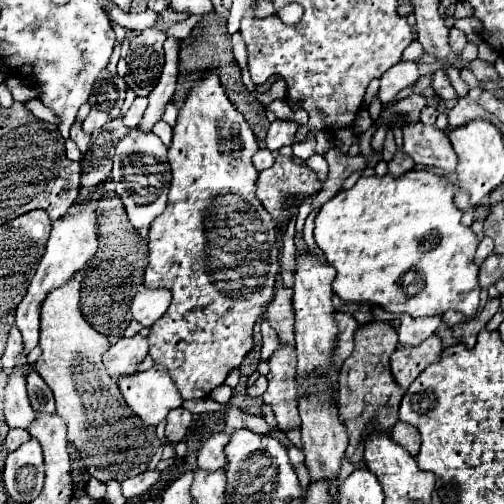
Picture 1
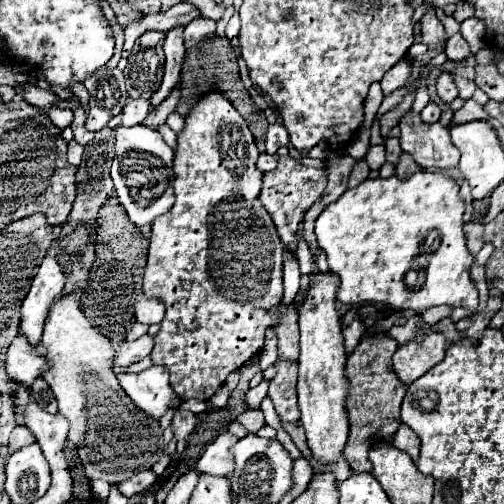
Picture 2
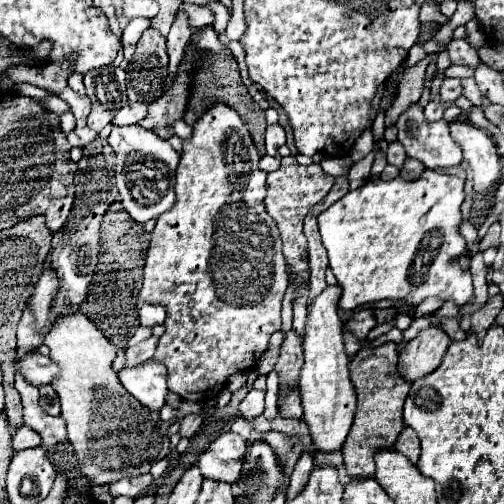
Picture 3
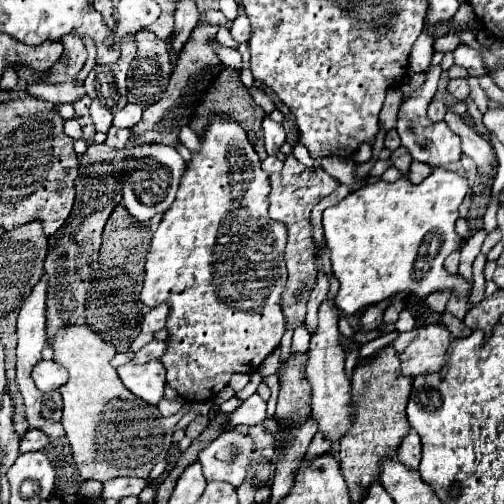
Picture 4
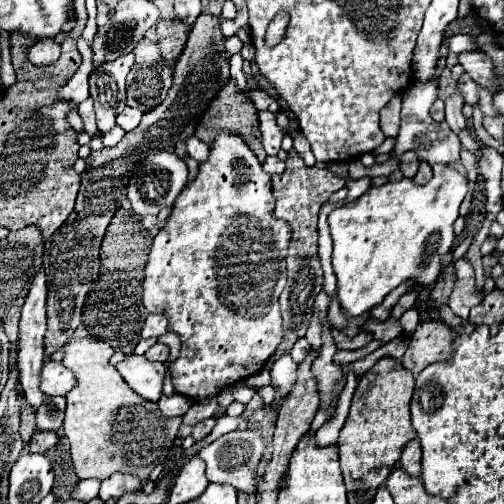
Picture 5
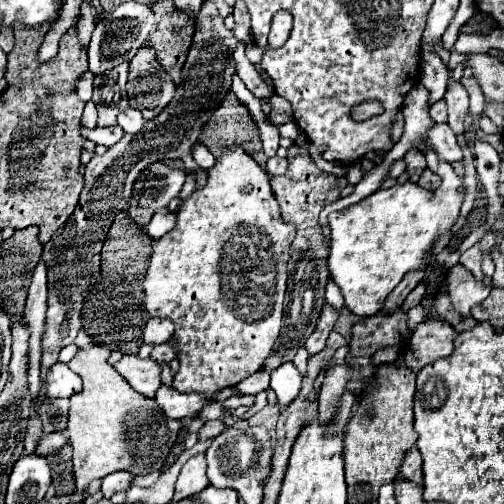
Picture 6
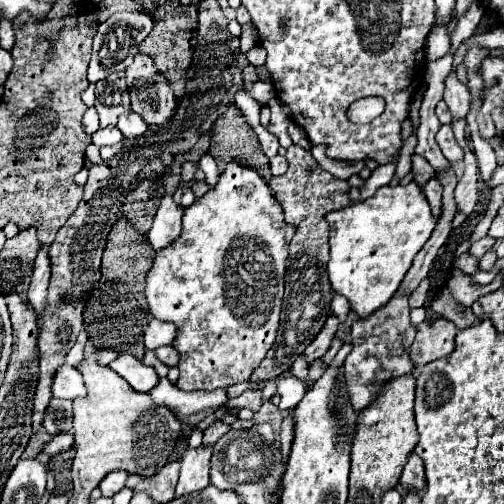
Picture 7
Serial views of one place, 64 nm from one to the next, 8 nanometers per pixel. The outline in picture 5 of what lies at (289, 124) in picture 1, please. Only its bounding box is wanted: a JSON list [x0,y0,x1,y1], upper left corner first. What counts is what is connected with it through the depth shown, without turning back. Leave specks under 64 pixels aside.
[260,112,284,154]

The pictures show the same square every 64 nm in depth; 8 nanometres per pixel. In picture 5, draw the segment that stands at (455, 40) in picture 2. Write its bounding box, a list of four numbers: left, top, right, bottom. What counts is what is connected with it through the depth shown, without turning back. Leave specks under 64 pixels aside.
[458,50,500,92]

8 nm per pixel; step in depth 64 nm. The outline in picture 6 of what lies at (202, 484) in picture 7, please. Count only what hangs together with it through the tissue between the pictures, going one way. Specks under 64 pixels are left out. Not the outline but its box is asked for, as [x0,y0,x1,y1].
[172,454,210,502]

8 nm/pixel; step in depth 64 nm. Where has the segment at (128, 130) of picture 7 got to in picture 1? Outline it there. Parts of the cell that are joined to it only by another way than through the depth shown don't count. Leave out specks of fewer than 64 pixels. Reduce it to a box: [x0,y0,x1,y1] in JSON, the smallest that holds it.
[124,96,148,128]

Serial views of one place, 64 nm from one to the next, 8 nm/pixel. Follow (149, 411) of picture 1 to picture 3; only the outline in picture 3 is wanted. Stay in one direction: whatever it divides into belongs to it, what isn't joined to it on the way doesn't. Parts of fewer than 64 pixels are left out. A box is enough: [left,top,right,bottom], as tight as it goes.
[118,362,166,410]

